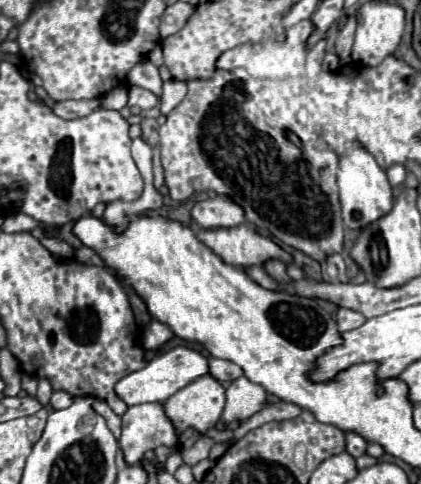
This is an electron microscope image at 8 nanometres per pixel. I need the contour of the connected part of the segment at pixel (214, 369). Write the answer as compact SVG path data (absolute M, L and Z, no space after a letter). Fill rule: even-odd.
M210 359L210 375L218 381L234 381L242 375L242 369L232 361L224 359Z

